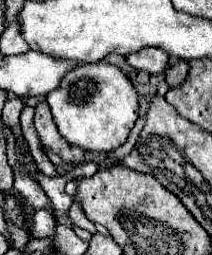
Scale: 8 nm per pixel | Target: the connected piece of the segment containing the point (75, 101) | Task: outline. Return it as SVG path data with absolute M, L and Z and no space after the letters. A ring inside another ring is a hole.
M105 61L93 65L77 65L63 75L57 89L47 95L47 103L53 113L53 121L59 133L85 151L113 151L121 147L139 117L137 91L131 81Z

